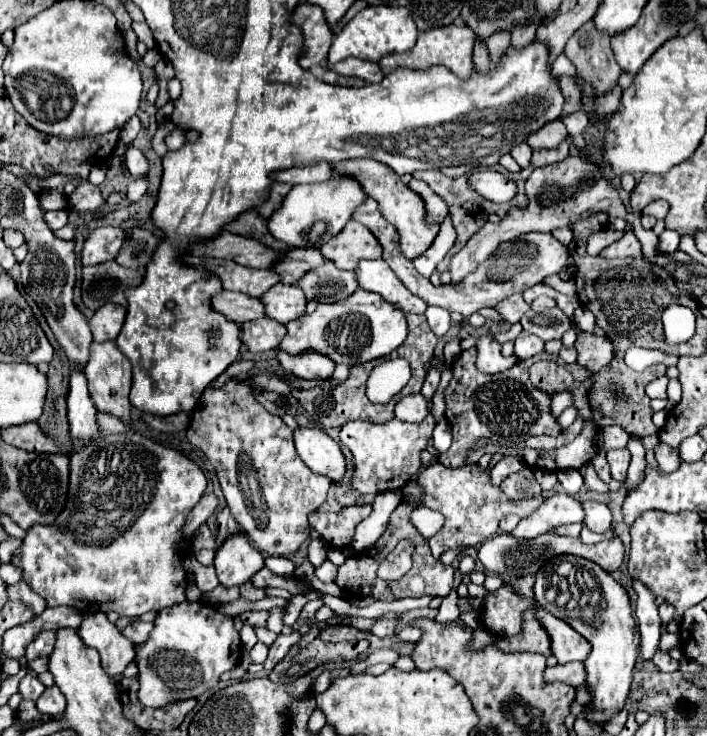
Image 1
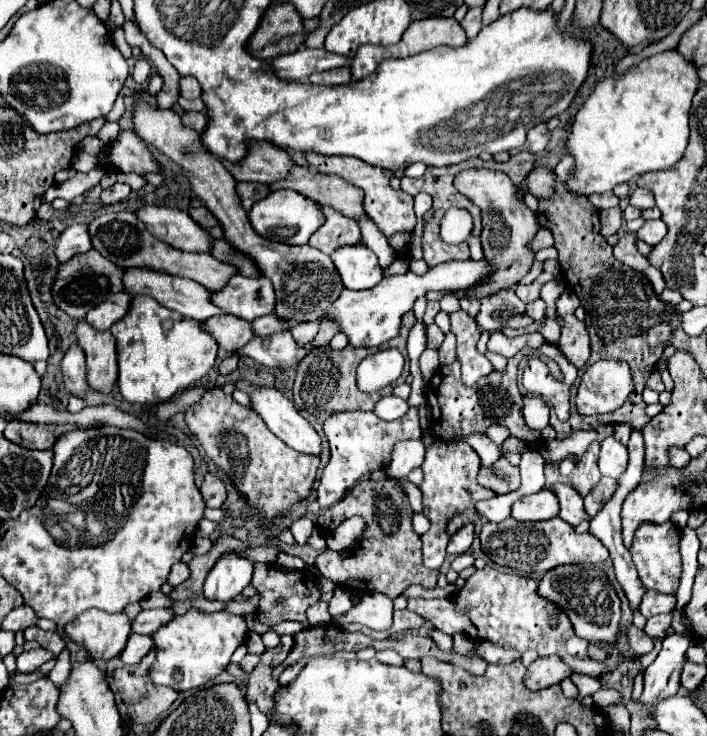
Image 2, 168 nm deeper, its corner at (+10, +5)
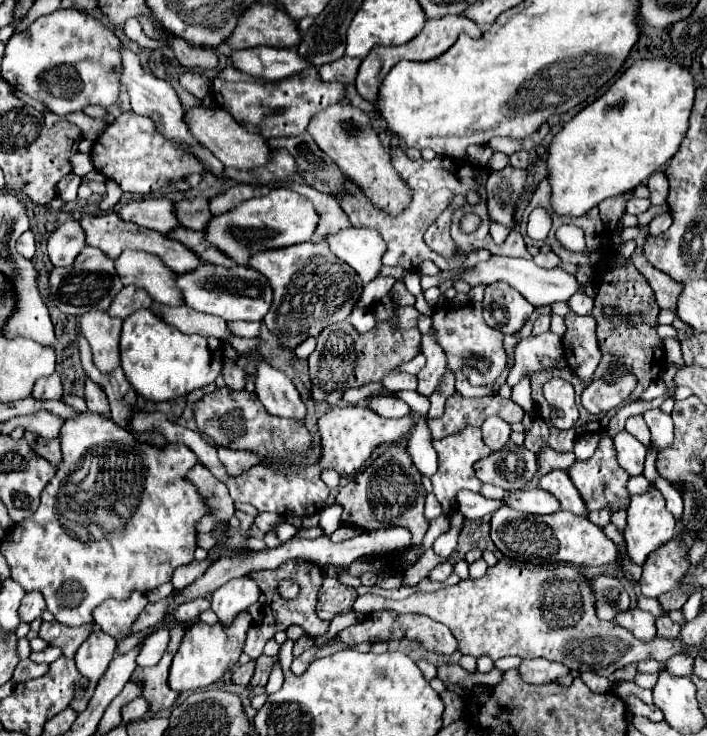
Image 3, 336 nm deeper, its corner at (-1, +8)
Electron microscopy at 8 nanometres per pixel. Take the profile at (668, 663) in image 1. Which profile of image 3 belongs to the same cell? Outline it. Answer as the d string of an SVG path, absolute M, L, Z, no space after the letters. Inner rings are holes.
M639 607L627 609L615 617L615 623L631 631L641 641L651 641L655 637L655 617L649 611L643 611Z

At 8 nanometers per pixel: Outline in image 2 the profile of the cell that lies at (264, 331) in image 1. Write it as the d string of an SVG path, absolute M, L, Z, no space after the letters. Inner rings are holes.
M214 316L212 320L204 322L204 328L218 340L220 350L234 354L240 348L244 348L244 344L248 344L248 340L252 340L256 334L252 334L252 324L246 320L240 320L236 316Z

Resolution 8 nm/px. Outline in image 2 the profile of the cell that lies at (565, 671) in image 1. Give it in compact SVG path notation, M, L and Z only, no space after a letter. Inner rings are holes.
M546 656L546 658L538 658L528 666L524 684L532 690L542 690L570 676L572 676L572 668L568 668L568 664L560 660L560 656Z

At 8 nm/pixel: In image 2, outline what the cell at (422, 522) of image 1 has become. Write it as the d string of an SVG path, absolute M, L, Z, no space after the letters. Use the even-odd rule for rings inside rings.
M414 512L414 516L412 516L412 524L414 524L414 530L422 536L424 532L428 532L430 530L430 520L422 514L422 512Z

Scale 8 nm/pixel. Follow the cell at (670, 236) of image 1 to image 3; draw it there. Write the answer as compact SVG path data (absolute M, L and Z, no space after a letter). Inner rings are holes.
M661 213L649 223L649 233L651 235L659 235L659 233L665 233L669 227L671 227L671 215L669 213Z

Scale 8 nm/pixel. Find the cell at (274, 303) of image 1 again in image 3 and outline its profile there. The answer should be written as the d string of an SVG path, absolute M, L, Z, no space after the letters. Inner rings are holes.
M201 263L187 273L179 273L175 277L175 285L183 293L183 301L187 307L199 313L223 317L225 321L263 321L273 301L271 285L253 267L221 267Z

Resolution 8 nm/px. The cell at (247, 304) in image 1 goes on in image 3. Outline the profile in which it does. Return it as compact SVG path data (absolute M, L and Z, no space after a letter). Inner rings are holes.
M123 251L115 259L115 271L123 285L143 287L155 303L183 305L183 295L175 287L175 273L167 269L159 257L143 251Z

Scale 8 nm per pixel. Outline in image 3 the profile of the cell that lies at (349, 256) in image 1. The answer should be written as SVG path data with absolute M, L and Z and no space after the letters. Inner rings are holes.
M291 183L291 185L285 185L287 189L293 189L295 193L301 193L303 197L307 197L317 213L319 213L319 223L317 223L317 229L313 233L313 239L321 239L329 233L335 233L339 229L345 229L345 227L351 227L345 211L339 207L337 199L331 197L331 195L325 195L325 193L319 193L317 189L305 185L305 183Z

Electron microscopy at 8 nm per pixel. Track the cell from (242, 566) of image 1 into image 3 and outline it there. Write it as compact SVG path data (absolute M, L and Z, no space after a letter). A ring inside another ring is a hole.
M241 577L219 587L211 597L211 609L217 613L219 623L229 627L233 619L249 609L259 599L259 587L251 577Z

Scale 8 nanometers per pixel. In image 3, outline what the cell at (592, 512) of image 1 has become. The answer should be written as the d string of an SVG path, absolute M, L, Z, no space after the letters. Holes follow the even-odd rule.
M561 469L549 471L547 475L543 475L539 479L539 487L549 491L553 497L557 497L563 511L571 511L575 515L587 515L587 507L579 495L579 491L571 483L567 471L561 471Z

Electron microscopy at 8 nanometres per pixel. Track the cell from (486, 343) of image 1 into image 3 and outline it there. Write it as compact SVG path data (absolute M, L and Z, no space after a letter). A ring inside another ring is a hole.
M467 301L463 307L453 307L451 303L435 307L431 315L431 329L435 333L435 341L445 351L447 371L461 371L471 385L493 385L505 369L507 355L503 349L503 333L485 325L481 303Z

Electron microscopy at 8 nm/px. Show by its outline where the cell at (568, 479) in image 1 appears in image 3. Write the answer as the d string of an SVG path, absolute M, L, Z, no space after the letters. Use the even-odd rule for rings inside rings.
M587 433L587 435L581 435L575 439L575 457L577 459L589 459L595 449L597 449L597 443L599 443L599 433Z

